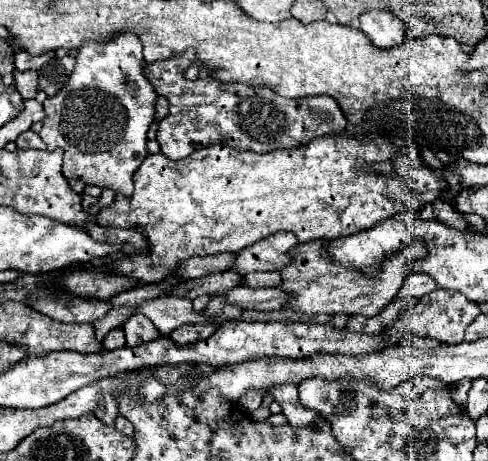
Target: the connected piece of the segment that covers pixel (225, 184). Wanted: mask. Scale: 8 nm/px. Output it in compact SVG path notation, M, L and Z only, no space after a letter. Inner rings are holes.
M327 134L327 136L321 136L321 138L315 138L311 140L307 146L301 146L301 148L295 148L295 150L273 150L273 152L267 152L267 154L255 154L255 152L249 152L249 150L235 150L231 146L221 146L221 144L213 144L213 146L207 146L207 148L201 148L197 152L193 152L191 156L183 158L183 160L169 160L165 158L161 152L159 154L149 154L143 164L135 170L135 176L133 176L133 184L135 184L135 192L131 194L131 200L127 200L127 196L119 196L115 194L115 200L111 206L105 206L99 210L95 222L99 226L105 226L105 228L141 228L143 236L147 238L149 242L149 250L145 254L145 258L139 258L137 254L131 256L129 260L119 260L119 262L113 262L109 266L91 266L91 264L81 264L79 268L87 268L87 270L95 270L95 272L111 272L111 274L121 274L121 276L127 276L127 278L133 278L139 286L143 284L151 284L151 282L159 282L167 276L171 276L175 272L175 268L191 258L191 256L205 256L205 254L219 254L219 252L241 252L243 248L249 248L251 244L267 238L269 234L275 234L275 232L281 232L281 230L287 230L287 232L295 232L295 236L299 238L299 242L311 242L311 240L317 240L317 238L327 238L327 240L335 240L335 238L341 238L341 236L351 236L351 234L357 234L361 230L369 230L371 226L379 224L381 220L385 218L391 218L399 212L417 212L421 210L421 206L425 204L431 204L435 202L437 198L443 196L443 192L447 192L449 184L447 180L439 174L435 174L433 170L427 168L427 164L421 160L421 150L415 142L407 144L407 146L397 146L393 144L387 136L377 136L377 138L355 138L355 136L349 136L349 134ZM385 160L391 160L393 162L393 170L389 174L373 174L369 170L371 164L377 164L377 162L385 162Z

